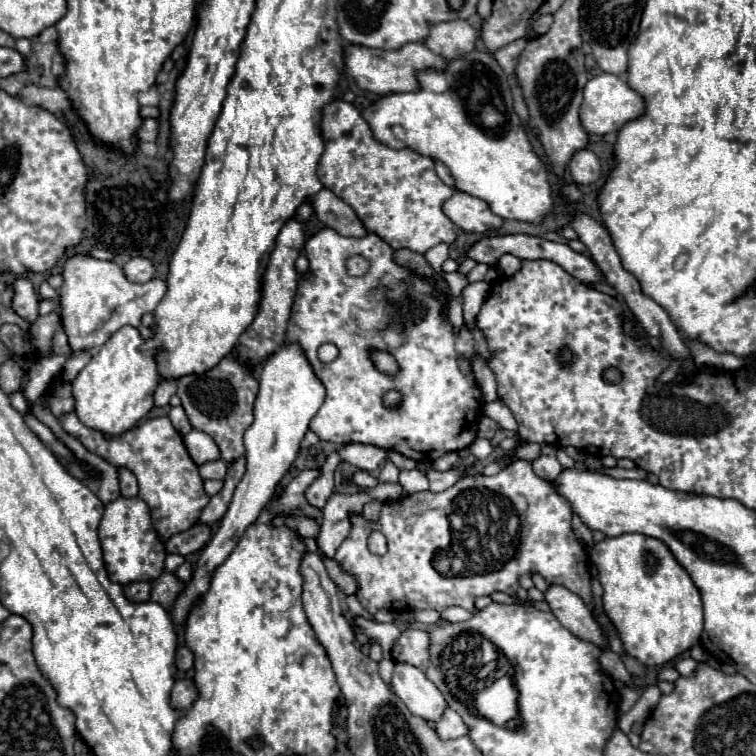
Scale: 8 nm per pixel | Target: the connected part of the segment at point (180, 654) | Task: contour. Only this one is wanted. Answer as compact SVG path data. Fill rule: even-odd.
M177 648L177 658L175 658L175 662L177 662L177 668L179 668L181 672L187 672L187 670L193 668L193 654L191 654L187 648Z

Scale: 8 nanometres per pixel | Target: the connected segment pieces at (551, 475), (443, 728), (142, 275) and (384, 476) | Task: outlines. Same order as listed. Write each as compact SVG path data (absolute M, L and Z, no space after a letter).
M541 454L541 458L533 462L533 470L535 470L541 478L553 482L553 480L559 476L559 462L557 462L555 456L543 456L543 454Z
M447 708L445 714L443 714L443 718L437 722L437 734L439 734L441 740L451 740L451 738L467 736L469 728L465 726L463 718L455 710Z
M131 258L125 266L123 266L125 276L131 282L149 282L155 278L155 264L149 262L149 258Z
M387 460L387 462L383 464L383 468L381 468L379 480L381 480L381 482L397 482L397 480L399 480L399 468L397 468L391 460Z

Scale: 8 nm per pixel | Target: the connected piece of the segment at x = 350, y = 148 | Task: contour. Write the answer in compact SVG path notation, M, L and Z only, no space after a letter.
M339 98L325 106L319 128L325 152L319 160L317 176L325 188L355 210L371 234L377 234L391 248L409 248L419 254L425 254L439 242L455 240L455 224L441 210L453 188L437 178L431 158L409 148L391 150L377 142L361 112Z

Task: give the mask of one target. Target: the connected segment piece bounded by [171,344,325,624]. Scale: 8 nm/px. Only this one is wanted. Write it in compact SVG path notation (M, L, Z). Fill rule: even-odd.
M285 344L279 352L271 354L261 370L259 378L259 394L255 400L255 420L245 432L245 448L247 448L247 472L241 478L241 482L235 488L233 500L229 504L227 514L223 516L219 529L211 542L205 546L205 550L199 556L197 568L187 582L185 590L177 596L175 606L173 606L173 622L175 624L185 624L189 610L193 610L193 602L209 590L209 578L213 576L213 570L229 558L229 554L235 550L239 538L243 535L246 528L249 528L257 518L261 516L261 510L269 504L273 498L279 482L289 474L293 468L293 462L299 452L299 444L309 428L311 418L317 414L325 398L325 388L323 384L315 378L309 362L305 360L303 352L299 346ZM221 530L224 536L221 536Z

